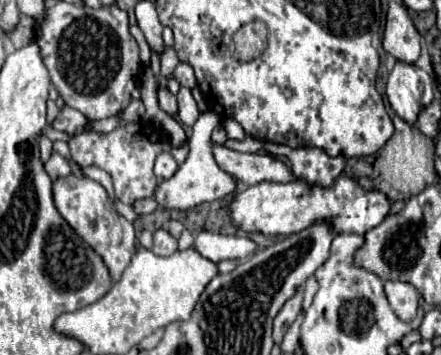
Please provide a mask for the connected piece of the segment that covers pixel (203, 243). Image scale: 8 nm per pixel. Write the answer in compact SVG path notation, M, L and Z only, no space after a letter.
M200 231L200 233L196 233L194 249L202 257L210 259L212 263L220 263L220 261L226 261L226 259L244 259L244 257L248 257L250 253L254 253L256 243L250 237Z

